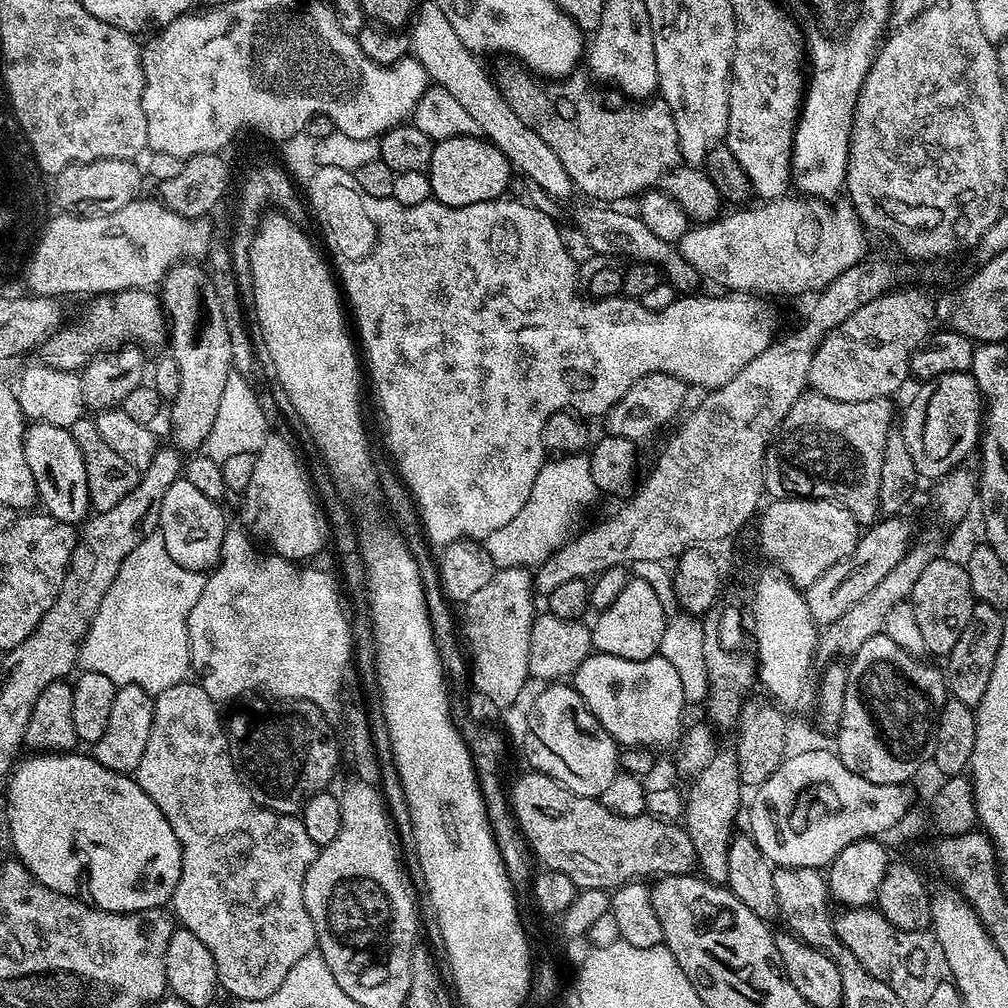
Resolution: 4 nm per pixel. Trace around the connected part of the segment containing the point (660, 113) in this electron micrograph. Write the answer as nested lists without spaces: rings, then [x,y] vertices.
[[[508,62],[512,64],[500,64],[494,68],[494,79],[498,90],[504,93],[506,102],[510,102],[510,106],[514,110],[514,114],[518,114],[518,118],[525,120],[528,125],[538,134],[538,138],[542,138],[542,142],[546,142],[546,146],[550,146],[550,150],[554,150],[554,154],[558,154],[558,162],[562,162],[562,166],[566,166],[566,174],[570,174],[575,191],[585,192],[587,199],[592,202],[616,202],[612,200],[624,200],[627,196],[633,196],[633,198],[639,197],[646,192],[664,192],[670,198],[674,198],[678,202],[678,206],[682,206],[684,213],[688,215],[689,221],[693,225],[707,224],[709,220],[717,219],[719,210],[722,207],[722,201],[720,199],[720,192],[717,190],[711,182],[709,182],[707,175],[699,167],[687,164],[682,158],[682,150],[678,146],[678,130],[674,130],[674,118],[670,114],[670,110],[666,106],[666,102],[663,98],[652,98],[647,102],[641,103],[639,106],[634,106],[633,101],[629,97],[625,96],[623,92],[619,90],[613,90],[611,87],[604,86],[601,92],[595,92],[593,81],[590,79],[589,73],[584,70],[576,70],[571,75],[563,78],[553,79],[551,82],[544,83],[538,82],[537,77],[533,75],[523,64],[519,62]]]

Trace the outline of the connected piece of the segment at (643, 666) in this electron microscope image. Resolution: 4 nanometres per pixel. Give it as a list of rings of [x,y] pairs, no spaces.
[[[593,651],[574,673],[574,687],[598,722],[620,746],[679,745],[685,731],[682,682],[666,658],[654,655],[645,660],[618,658]]]

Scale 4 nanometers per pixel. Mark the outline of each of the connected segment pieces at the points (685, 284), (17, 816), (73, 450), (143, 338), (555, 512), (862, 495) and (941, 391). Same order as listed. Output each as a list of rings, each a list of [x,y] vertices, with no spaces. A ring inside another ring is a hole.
[[[583,202],[572,214],[572,218],[584,236],[590,250],[595,254],[608,255],[613,258],[622,254],[639,263],[657,263],[665,281],[679,293],[688,294],[695,291],[700,277],[689,263],[686,263],[678,252],[670,251],[670,246],[660,238],[655,237],[639,215],[628,214],[620,210],[614,210],[612,206],[601,206]]]
[[[73,750],[63,754],[59,752],[28,754],[32,756],[26,757],[27,755],[25,755],[13,767],[12,774],[8,777],[6,795],[8,795],[8,832],[12,835],[12,848],[16,851],[13,852],[15,859],[23,864],[24,869],[38,883],[50,890],[60,892],[64,896],[73,895],[77,891],[75,888],[79,886],[80,879],[85,876],[88,879],[88,892],[92,895],[91,903],[107,912],[141,912],[151,908],[164,908],[171,901],[180,877],[180,843],[178,838],[174,838],[174,830],[170,826],[170,822],[166,822],[162,810],[158,810],[158,806],[154,806],[154,802],[150,802],[150,798],[139,788],[131,775],[115,772],[102,766],[91,754],[79,756],[78,753],[79,751]]]
[[[49,424],[27,425],[24,433],[26,466],[34,474],[34,486],[39,503],[44,503],[43,511],[73,526],[80,526],[89,519],[92,512],[90,490],[86,486],[86,464],[82,462],[82,450],[74,442],[71,431],[67,428]]]
[[[133,290],[115,294],[100,294],[88,308],[84,320],[77,324],[69,323],[59,332],[49,336],[42,345],[43,363],[58,370],[79,373],[93,356],[99,356],[114,348],[121,347],[122,342],[135,342],[140,346],[149,346],[165,339],[166,313],[160,303],[159,295],[148,290]]]
[[[557,455],[552,459],[540,467],[538,478],[534,478],[534,487],[530,489],[530,498],[526,498],[526,506],[522,506],[506,526],[498,526],[498,530],[483,541],[497,569],[532,570],[546,562],[546,558],[550,558],[550,554],[554,554],[554,550],[562,547],[573,535],[572,523],[579,518],[580,507],[598,499],[587,455]]]
[[[814,390],[805,391],[804,395],[790,406],[786,418],[780,423],[775,436],[768,443],[768,449],[764,455],[764,491],[772,498],[811,498],[813,500],[833,500],[836,504],[841,504],[861,526],[871,526],[876,523],[880,516],[880,507],[878,506],[878,482],[882,478],[882,454],[886,450],[886,438],[889,432],[893,431],[892,424],[892,403],[889,397],[874,398],[866,402],[838,402],[834,398],[826,398]]]
[[[971,372],[935,376],[919,387],[904,412],[904,441],[910,446],[910,458],[914,458],[917,473],[921,477],[939,478],[950,469],[961,467],[967,461],[964,459],[977,451],[982,436],[982,397]]]

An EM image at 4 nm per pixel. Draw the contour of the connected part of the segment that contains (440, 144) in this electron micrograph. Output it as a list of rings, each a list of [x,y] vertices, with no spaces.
[[[459,136],[437,140],[432,145],[428,167],[432,195],[439,204],[451,208],[470,206],[487,200],[499,200],[508,188],[514,169],[493,144],[480,136]]]

